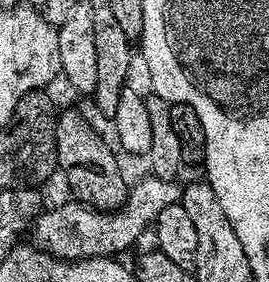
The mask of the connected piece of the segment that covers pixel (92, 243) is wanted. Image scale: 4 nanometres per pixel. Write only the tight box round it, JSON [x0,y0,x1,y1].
[32,177,180,261]

